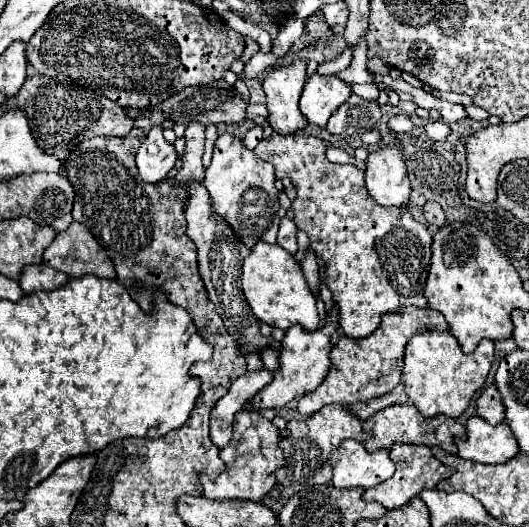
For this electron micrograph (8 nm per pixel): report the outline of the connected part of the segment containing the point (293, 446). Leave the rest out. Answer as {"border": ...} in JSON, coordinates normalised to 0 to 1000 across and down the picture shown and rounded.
{"border":[[[616,769],[582,795],[552,795],[541,806],[544,829],[529,837],[529,848],[541,860],[541,882],[522,894],[522,913],[537,924],[537,943],[563,935],[582,920],[620,920],[628,909],[624,863],[639,852],[643,837],[673,833],[692,837],[696,822],[684,818],[684,799],[650,769]]]}

